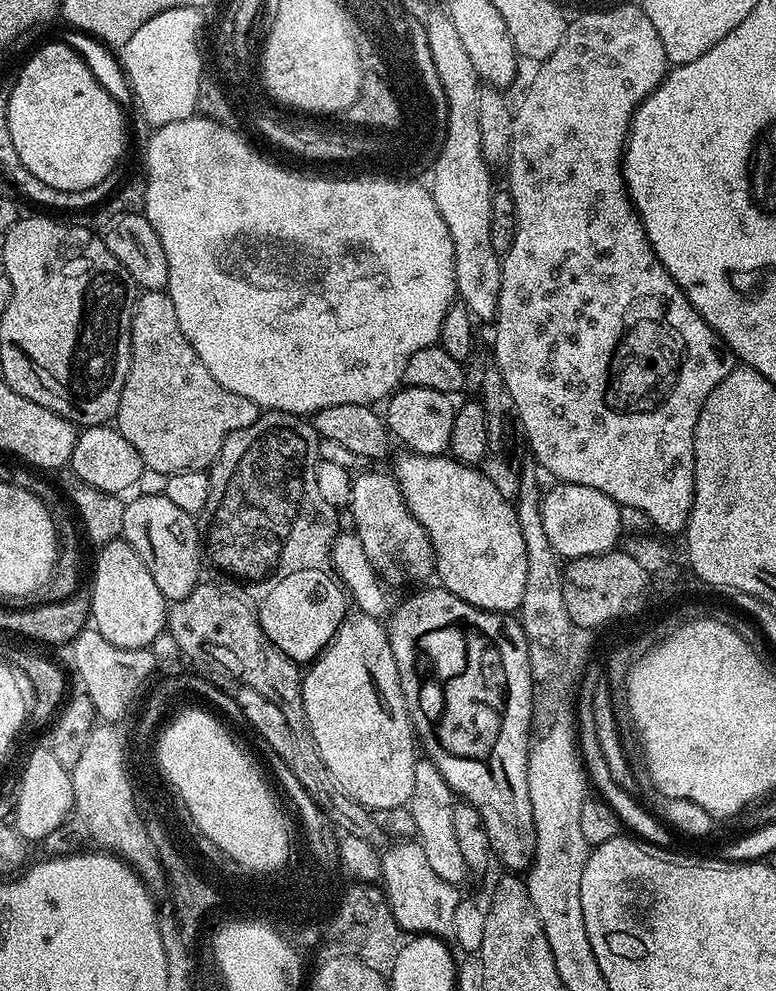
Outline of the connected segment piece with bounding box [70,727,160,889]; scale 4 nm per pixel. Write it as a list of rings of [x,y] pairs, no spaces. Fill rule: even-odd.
[[[93,727],[86,738],[86,746],[82,746],[82,754],[78,762],[71,768],[72,778],[72,803],[75,811],[84,817],[88,823],[88,831],[93,841],[97,840],[101,849],[107,850],[120,857],[121,860],[128,861],[140,875],[141,880],[148,885],[149,889],[154,883],[159,883],[160,875],[156,862],[158,856],[149,848],[148,840],[141,833],[140,824],[136,821],[135,812],[132,812],[131,795],[134,791],[134,780],[128,777],[128,768],[124,765],[124,750],[126,744],[120,737],[120,732],[113,728],[100,730]]]

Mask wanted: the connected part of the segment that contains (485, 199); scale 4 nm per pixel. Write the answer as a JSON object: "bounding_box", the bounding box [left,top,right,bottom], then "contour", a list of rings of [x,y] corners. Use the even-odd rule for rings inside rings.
{"bounding_box":[430,120,502,321],"contour":[[[460,120],[460,124],[448,121],[442,147],[432,165],[430,191],[454,242],[457,293],[473,317],[479,321],[491,321],[496,315],[500,296],[502,260],[490,243],[490,206],[494,185],[481,149],[479,120]],[[452,148],[460,148],[460,152],[452,152]]]}

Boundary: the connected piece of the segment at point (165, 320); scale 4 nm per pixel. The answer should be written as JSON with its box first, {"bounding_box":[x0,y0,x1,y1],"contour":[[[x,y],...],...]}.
{"bounding_box":[114,290,262,476],"contour":[[[144,290],[137,295],[135,305],[132,309],[132,361],[130,362],[130,370],[126,374],[126,382],[122,386],[122,398],[118,402],[114,427],[116,431],[123,434],[126,442],[130,442],[130,446],[134,446],[134,450],[138,450],[145,468],[158,470],[167,476],[172,476],[176,472],[185,472],[186,470],[203,472],[211,469],[229,434],[238,431],[240,428],[250,426],[261,414],[262,409],[254,402],[250,402],[250,398],[226,390],[226,386],[219,384],[214,378],[214,374],[210,374],[210,370],[206,370],[206,366],[202,366],[202,362],[198,358],[194,346],[188,341],[186,334],[182,334],[182,326],[178,326],[178,313],[175,312],[174,302],[168,297],[167,291],[149,292]]]}

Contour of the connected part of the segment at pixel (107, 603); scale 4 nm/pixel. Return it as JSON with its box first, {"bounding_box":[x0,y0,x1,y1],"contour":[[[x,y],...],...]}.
{"bounding_box":[91,538,166,648],"contour":[[[122,538],[110,541],[99,549],[96,556],[96,573],[92,576],[91,623],[114,646],[123,648],[146,648],[166,628],[166,601],[154,586],[150,570],[138,558],[138,554]]]}

